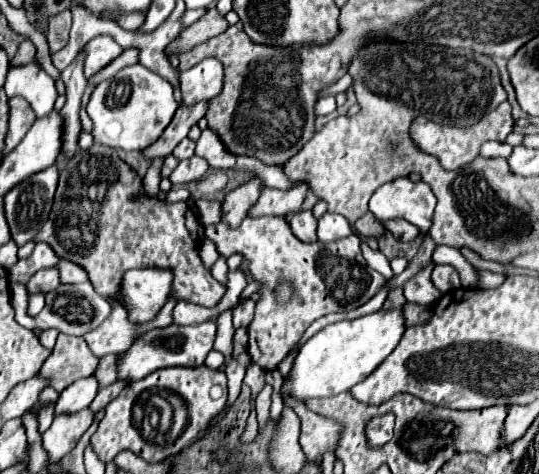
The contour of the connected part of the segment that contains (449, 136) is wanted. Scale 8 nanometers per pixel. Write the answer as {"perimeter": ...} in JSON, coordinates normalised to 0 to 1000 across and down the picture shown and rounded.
{"perimeter":[[[933,213],[918,234],[904,238],[892,255],[885,255],[881,264],[874,268],[833,268],[833,264],[814,264],[814,259],[803,259],[788,247],[774,247],[766,259],[763,259],[763,293],[766,302],[788,319],[792,327],[803,327],[811,331],[811,340],[829,352],[829,361],[840,361],[870,340],[878,340],[889,323],[889,310],[900,302],[900,297],[933,297],[952,272],[952,251],[948,251],[948,222],[944,213]]]}

